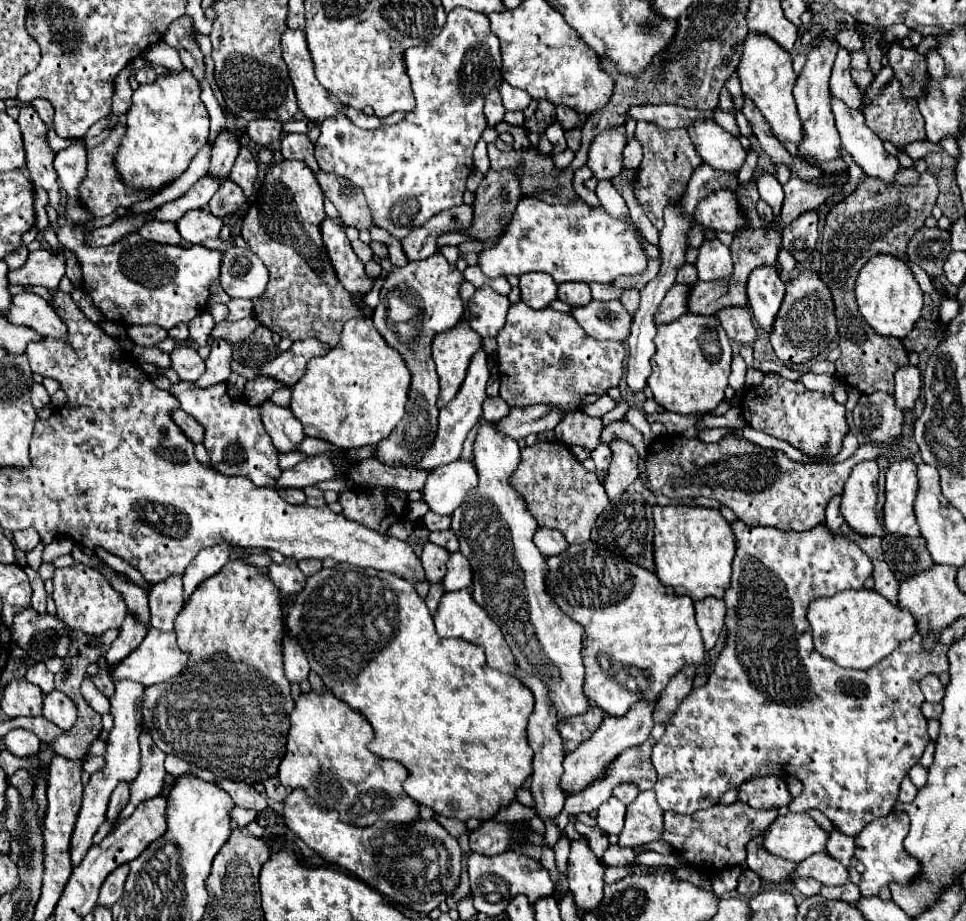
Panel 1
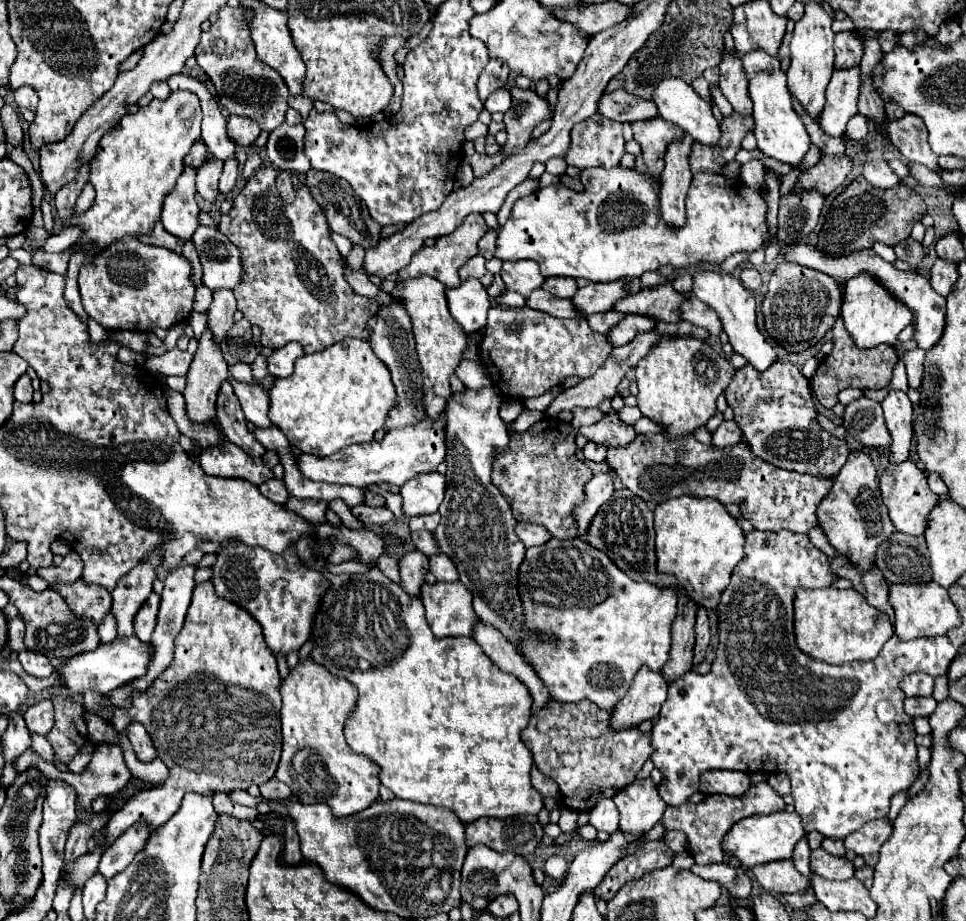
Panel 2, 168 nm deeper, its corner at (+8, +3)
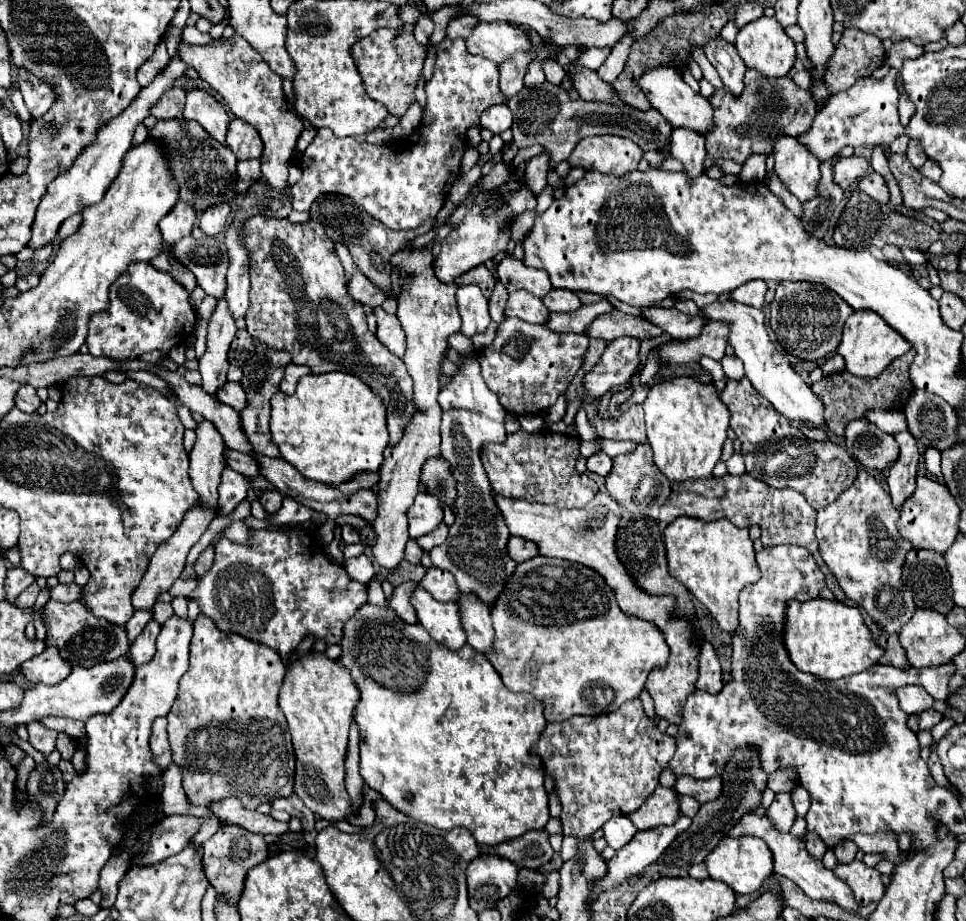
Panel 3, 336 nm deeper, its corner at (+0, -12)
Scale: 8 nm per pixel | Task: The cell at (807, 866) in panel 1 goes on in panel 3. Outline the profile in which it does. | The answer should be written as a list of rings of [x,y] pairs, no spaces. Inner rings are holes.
[[[852,861],[852,863],[846,863],[846,865],[838,865],[834,869],[834,873],[850,885],[856,901],[862,903],[862,905],[878,903],[884,895],[882,875],[876,869],[866,867],[862,861]]]

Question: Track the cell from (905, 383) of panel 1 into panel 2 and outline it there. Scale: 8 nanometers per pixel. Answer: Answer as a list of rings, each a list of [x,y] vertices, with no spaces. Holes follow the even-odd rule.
[[[890,390],[882,402],[886,426],[892,434],[890,460],[904,462],[908,460],[912,446],[912,402],[902,390]]]

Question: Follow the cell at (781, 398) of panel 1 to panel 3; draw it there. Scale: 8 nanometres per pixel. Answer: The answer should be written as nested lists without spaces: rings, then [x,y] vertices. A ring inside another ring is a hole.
[[[746,377],[740,381],[728,381],[720,393],[720,399],[730,411],[730,429],[742,443],[740,455],[744,459],[746,473],[754,479],[778,489],[796,489],[816,511],[834,503],[840,493],[854,483],[858,475],[856,461],[852,461],[844,447],[806,439],[800,429],[794,429],[788,419],[780,417],[772,403],[756,395],[752,383]]]

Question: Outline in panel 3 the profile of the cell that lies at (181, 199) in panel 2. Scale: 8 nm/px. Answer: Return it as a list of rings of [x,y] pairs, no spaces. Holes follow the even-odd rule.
[[[176,203],[170,209],[170,213],[166,213],[158,223],[162,239],[166,243],[174,243],[176,239],[190,235],[194,221],[196,221],[196,211],[192,211],[192,207],[188,207],[188,203]]]

